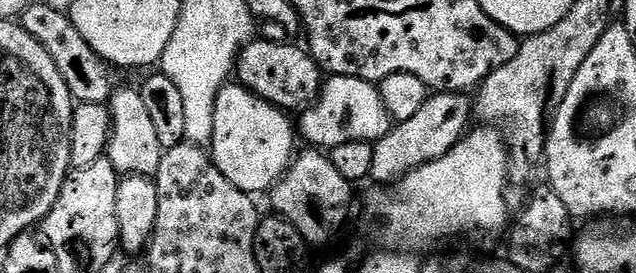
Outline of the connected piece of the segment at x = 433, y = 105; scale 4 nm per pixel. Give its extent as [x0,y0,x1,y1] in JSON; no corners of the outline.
[370,92,473,182]

